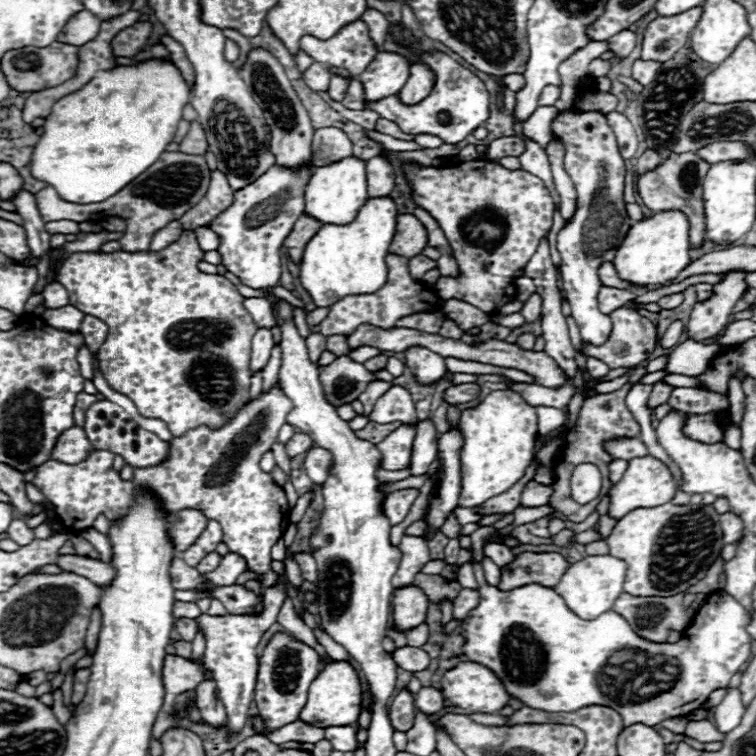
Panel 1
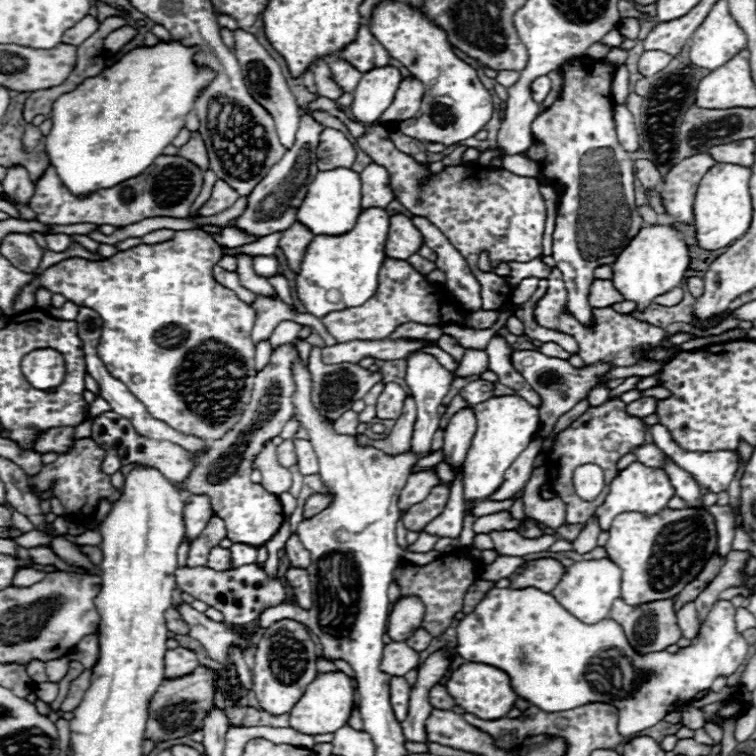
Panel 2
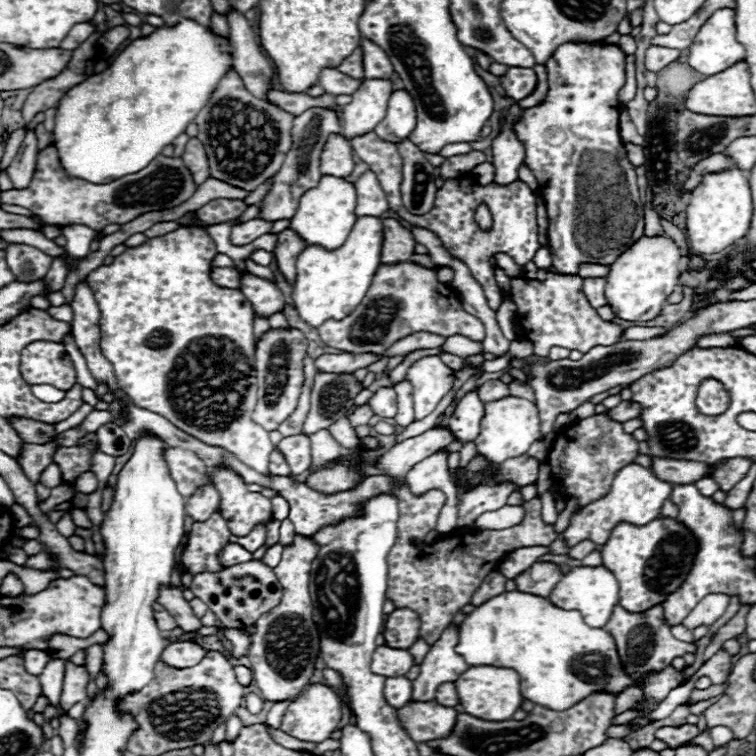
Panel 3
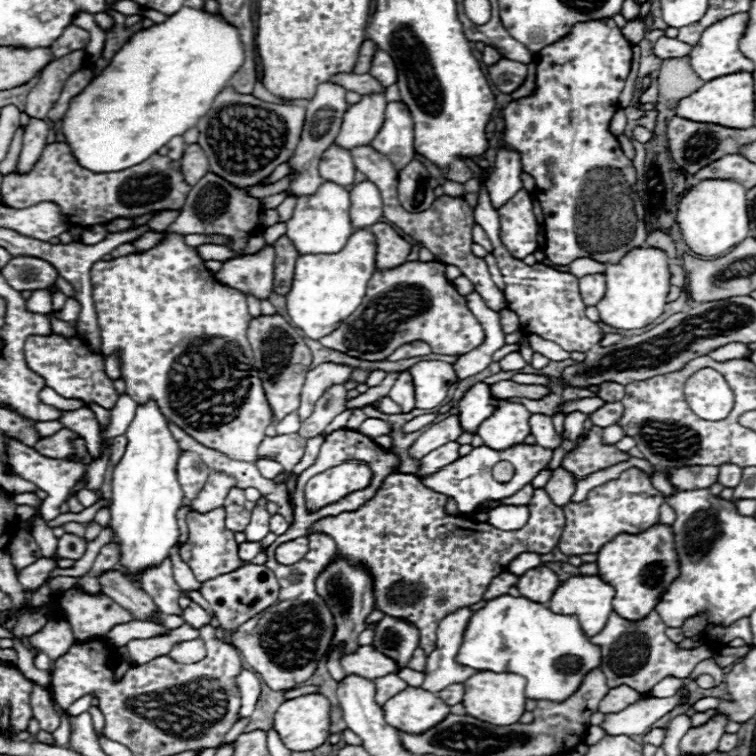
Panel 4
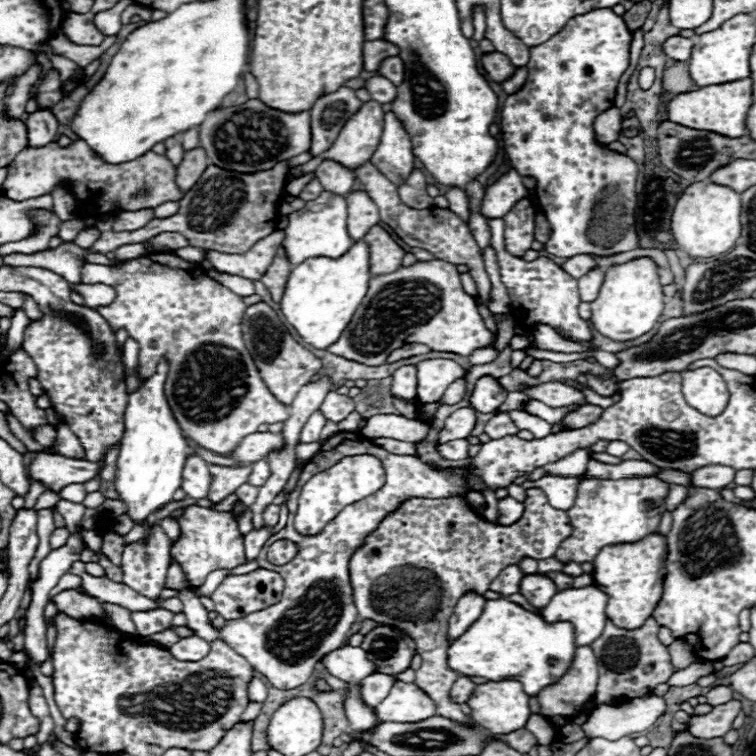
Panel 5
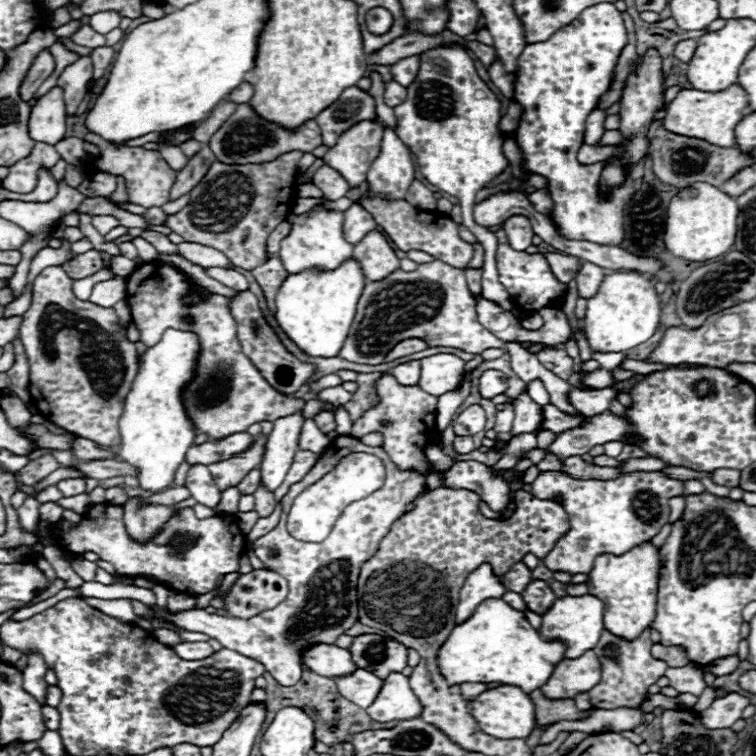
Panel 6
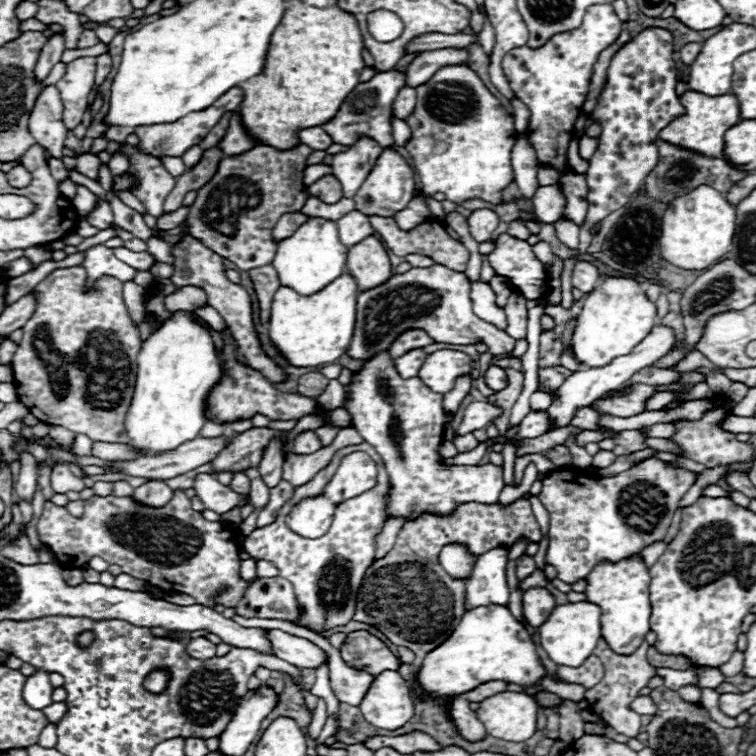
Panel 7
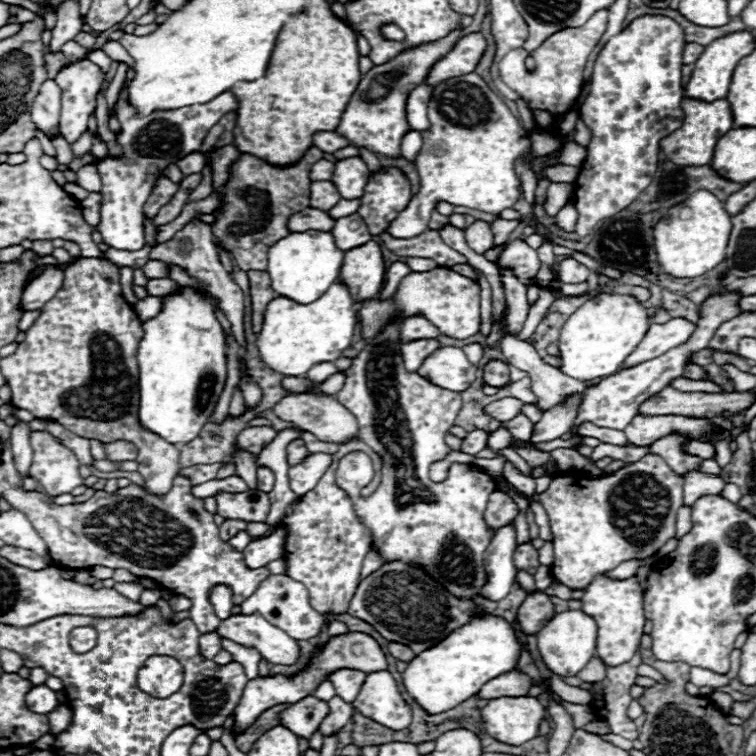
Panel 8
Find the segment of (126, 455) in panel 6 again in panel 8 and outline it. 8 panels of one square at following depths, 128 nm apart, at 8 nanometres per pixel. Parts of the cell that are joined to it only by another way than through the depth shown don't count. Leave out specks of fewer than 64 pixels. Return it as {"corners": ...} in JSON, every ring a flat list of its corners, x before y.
{"corners":[[192,288,166,296,162,312,144,322,144,338,138,346,140,366,140,424,170,444,194,440,208,418,226,384,226,340,214,316,216,302,200,296]]}

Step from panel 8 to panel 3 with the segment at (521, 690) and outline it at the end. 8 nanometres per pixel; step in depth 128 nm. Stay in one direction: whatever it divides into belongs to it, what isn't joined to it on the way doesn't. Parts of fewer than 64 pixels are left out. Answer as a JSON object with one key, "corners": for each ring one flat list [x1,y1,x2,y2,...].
{"corners":[[454,684,440,686,440,688,436,690,436,702,442,704,442,706,456,706,456,704,458,704,458,698,456,698,456,688,454,688]]}

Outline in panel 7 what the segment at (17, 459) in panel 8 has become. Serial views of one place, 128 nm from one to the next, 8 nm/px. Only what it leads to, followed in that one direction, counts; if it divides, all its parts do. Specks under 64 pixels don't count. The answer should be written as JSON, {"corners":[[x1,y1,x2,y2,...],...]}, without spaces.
{"corners":[[30,452,20,454,20,460,22,460,22,470,20,470,20,476,18,476,14,490,16,490,20,500,32,502,34,492,36,492,36,460]]}

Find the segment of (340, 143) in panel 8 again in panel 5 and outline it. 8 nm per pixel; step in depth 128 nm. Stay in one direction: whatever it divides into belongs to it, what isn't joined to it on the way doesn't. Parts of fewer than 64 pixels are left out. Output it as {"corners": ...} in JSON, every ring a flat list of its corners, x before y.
{"corners":[[258,98,240,106,216,108,200,126,200,146,218,168,242,174,270,170,274,164,298,156,310,148,310,112,304,110,288,114,266,106]]}

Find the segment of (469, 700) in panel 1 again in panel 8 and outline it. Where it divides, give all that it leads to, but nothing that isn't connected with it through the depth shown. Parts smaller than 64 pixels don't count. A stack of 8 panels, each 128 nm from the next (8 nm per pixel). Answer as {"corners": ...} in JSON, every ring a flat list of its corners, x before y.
{"corners":[[502,696,488,700,480,710,486,732,512,746,520,746,538,736,538,726,544,720,544,706,532,696]]}

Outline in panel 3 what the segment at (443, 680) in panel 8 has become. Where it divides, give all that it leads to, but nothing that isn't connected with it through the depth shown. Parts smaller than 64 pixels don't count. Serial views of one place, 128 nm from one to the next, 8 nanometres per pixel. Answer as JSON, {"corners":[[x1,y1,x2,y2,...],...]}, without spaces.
{"corners":[[520,590,502,592,484,602,480,608,474,608,458,626,458,634,460,636,456,652,466,660,466,664,516,670,520,676,522,696,550,710,568,710,592,692,612,692,616,696,628,686,638,686,636,678,640,678,640,674,626,674,610,632,606,632,604,628,590,628,588,624,584,624,582,616,576,610,562,610,548,598,538,598]]}

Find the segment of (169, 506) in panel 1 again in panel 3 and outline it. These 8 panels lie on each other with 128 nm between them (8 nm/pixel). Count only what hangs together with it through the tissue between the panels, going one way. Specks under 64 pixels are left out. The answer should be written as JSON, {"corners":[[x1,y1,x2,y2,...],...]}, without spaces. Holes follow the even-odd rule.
{"corners":[[292,328,292,330,270,330,256,348,256,378,258,378,258,402,252,414,252,420,260,424,264,430,272,432,296,410,302,384,304,384,304,354,308,348,306,336],[218,466,206,478,220,494,218,512,234,536,246,536,256,524,272,522,272,502,260,492,250,492,234,470]]}

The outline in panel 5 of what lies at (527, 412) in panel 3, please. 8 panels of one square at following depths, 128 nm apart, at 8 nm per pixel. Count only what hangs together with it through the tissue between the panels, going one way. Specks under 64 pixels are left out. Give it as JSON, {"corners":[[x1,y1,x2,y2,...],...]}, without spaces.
{"corners":[[496,412,492,416,492,420,484,426,484,432,496,440,496,438,504,438,504,436,514,436,518,434,518,426,512,422,508,412]]}

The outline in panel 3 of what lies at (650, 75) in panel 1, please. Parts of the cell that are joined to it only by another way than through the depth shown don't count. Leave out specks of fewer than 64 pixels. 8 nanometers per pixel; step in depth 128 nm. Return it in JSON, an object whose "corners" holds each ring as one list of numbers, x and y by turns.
{"corners":[[650,46,650,48,646,50,644,64,646,64,646,70,650,70,650,72,660,72,660,70,666,68,670,62,674,62,678,56,680,56,678,50,664,50,664,48,660,48,660,46]]}

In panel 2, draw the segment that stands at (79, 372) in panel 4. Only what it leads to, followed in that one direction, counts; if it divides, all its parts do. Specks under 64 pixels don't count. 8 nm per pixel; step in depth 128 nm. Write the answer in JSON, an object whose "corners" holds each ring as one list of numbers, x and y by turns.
{"corners":[[36,350,22,362,24,376,40,390,58,386,64,380,64,360,56,350]]}

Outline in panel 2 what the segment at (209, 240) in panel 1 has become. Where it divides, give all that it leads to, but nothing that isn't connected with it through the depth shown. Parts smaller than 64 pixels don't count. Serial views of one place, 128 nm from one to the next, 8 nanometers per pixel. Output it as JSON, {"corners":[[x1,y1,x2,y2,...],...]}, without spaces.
{"corners":[[224,228,220,234,210,234,222,248,236,248,236,246,242,246,242,244,250,244,254,242,252,236,244,234,242,230,236,230,236,228]]}

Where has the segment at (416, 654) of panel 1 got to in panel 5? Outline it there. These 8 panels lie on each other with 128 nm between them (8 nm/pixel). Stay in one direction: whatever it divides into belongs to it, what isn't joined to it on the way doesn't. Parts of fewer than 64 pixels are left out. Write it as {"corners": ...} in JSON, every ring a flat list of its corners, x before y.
{"corners":[[342,646,324,656,322,662,332,676,344,682,358,682,376,672,376,664,368,660,366,650,360,646]]}

